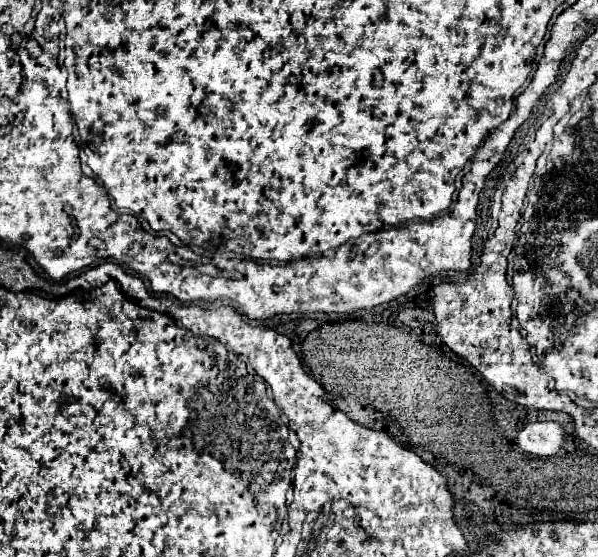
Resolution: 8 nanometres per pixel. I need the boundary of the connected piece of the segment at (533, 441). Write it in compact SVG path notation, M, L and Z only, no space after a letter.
M544 421L544 423L526 425L518 433L516 443L526 453L548 457L548 455L556 455L558 453L558 449L564 443L564 437L566 437L566 431L558 423Z

